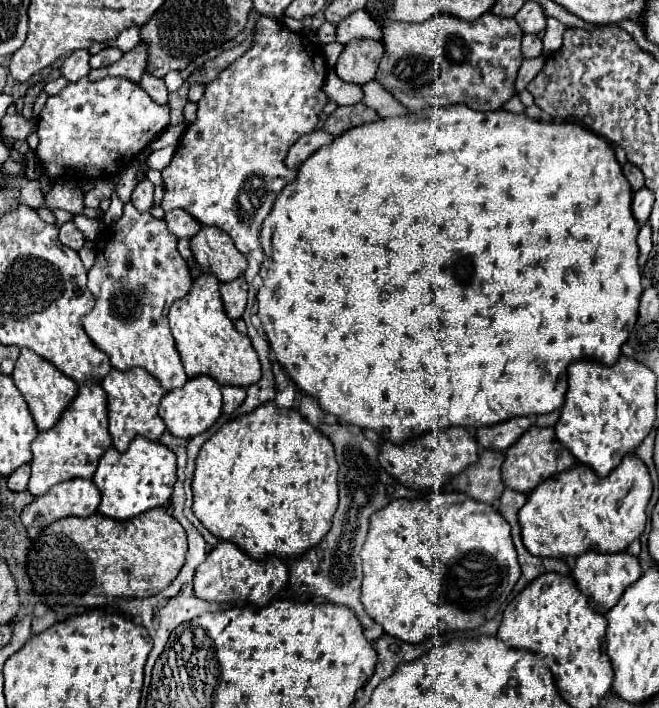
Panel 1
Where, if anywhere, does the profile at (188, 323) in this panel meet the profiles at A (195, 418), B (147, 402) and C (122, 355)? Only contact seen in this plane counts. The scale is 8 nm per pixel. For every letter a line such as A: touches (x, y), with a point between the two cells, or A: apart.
A: touches (206, 375)
B: apart
C: touches (171, 331)

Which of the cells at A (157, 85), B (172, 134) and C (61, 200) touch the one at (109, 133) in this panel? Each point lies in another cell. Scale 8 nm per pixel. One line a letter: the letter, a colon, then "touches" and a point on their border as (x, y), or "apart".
A: touches (150, 94)
B: touches (159, 133)
C: touches (67, 181)

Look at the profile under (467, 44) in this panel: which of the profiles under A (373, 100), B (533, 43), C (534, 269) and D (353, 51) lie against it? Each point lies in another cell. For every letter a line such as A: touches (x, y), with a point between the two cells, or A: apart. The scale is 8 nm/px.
A: touches (392, 95)
B: touches (521, 46)
C: touches (455, 104)
D: touches (380, 59)

